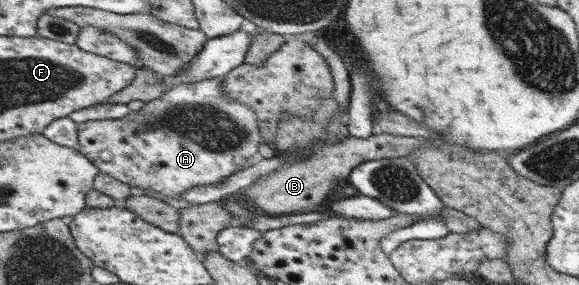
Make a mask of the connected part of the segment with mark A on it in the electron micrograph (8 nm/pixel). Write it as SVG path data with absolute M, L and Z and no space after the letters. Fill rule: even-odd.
M213 77L212 79L203 79L202 81L196 81L192 83L182 83L171 88L167 88L166 91L160 94L160 97L153 99L152 101L144 102L144 106L137 111L131 111L127 117L122 119L102 119L98 121L84 122L77 124L77 143L78 151L80 151L84 156L87 156L93 164L98 167L98 170L102 174L113 177L132 189L144 188L156 191L156 193L161 193L162 195L180 199L179 195L190 187L194 185L213 185L222 181L224 177L232 175L236 169L243 169L242 165L246 167L246 161L256 155L256 147L258 143L262 143L260 139L261 132L258 128L258 120L256 119L255 112L250 108L240 104L236 101L229 100L224 96L222 92L222 77Z

